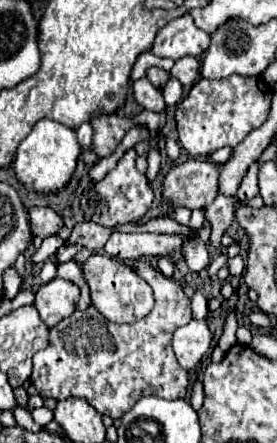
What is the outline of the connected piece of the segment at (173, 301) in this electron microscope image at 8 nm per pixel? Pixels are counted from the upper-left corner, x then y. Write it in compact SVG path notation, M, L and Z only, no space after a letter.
M136 260L132 266L140 272L140 276L152 286L154 290L154 310L134 322L134 324L112 324L108 322L94 306L90 306L86 312L76 310L72 316L60 320L56 326L50 328L50 344L34 354L34 370L32 370L32 384L40 392L42 398L56 398L66 400L68 396L80 396L86 398L100 414L106 414L110 418L122 418L136 400L142 396L160 396L166 400L184 398L188 390L188 372L176 362L176 356L172 352L172 334L176 328L188 324L192 320L190 312L190 298L182 292L180 284L172 278L166 278L162 272L154 270L150 264Z

